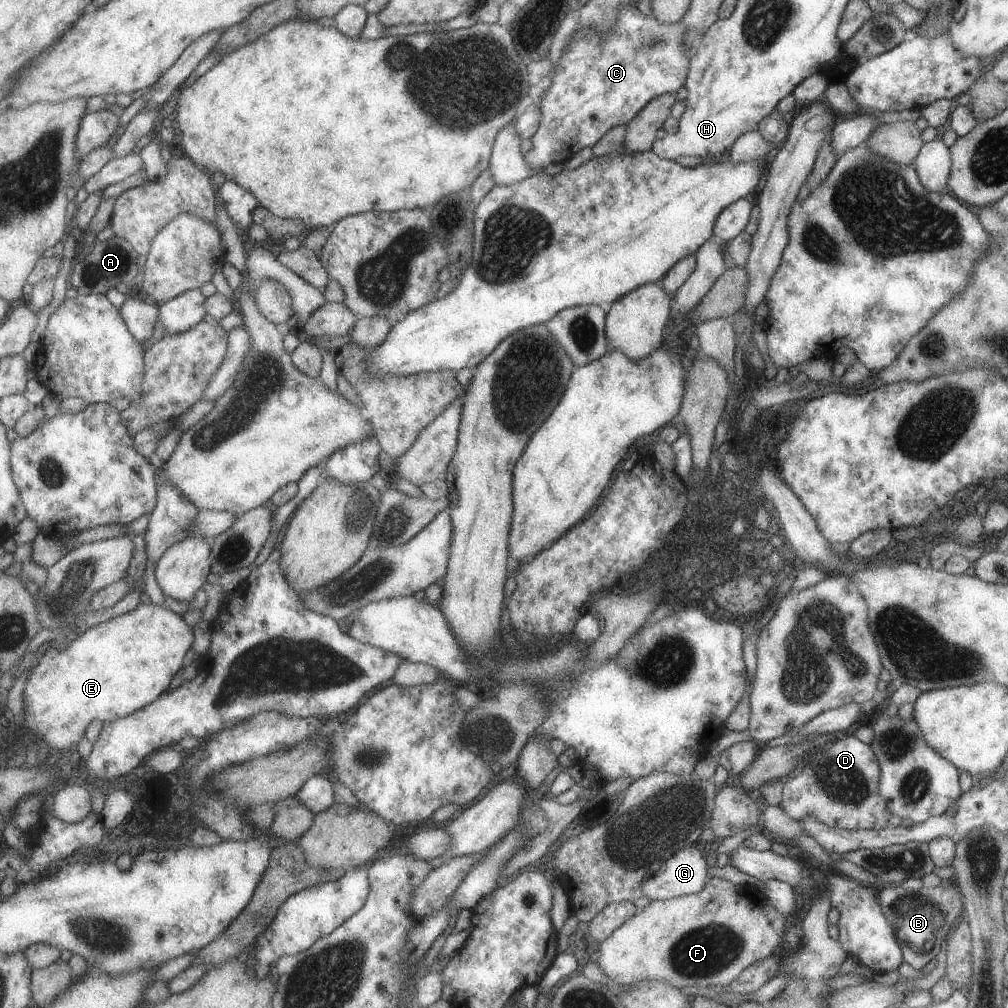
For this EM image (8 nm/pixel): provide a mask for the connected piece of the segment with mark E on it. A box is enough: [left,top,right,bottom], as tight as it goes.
[17,604,197,752]

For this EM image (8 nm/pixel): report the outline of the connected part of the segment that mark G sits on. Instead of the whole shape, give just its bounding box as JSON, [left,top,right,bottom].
[641,846,707,902]

